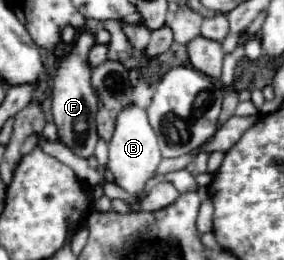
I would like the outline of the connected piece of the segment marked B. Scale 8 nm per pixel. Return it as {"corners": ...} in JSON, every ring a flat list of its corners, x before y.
{"corners":[[137,105,123,109,117,117,115,135,109,143,107,167,113,173,113,183,131,195,139,195,145,189,147,181,157,173,159,163,161,163,161,151,157,145,157,137,147,121,147,113]]}

